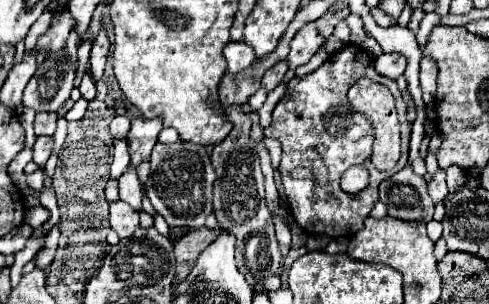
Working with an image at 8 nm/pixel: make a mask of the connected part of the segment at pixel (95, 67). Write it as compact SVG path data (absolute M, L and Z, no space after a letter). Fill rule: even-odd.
M101 29L99 35L93 41L93 49L91 49L91 57L89 57L89 73L91 73L91 77L93 77L95 83L103 77L107 51L109 51L109 39L107 39L105 29Z

